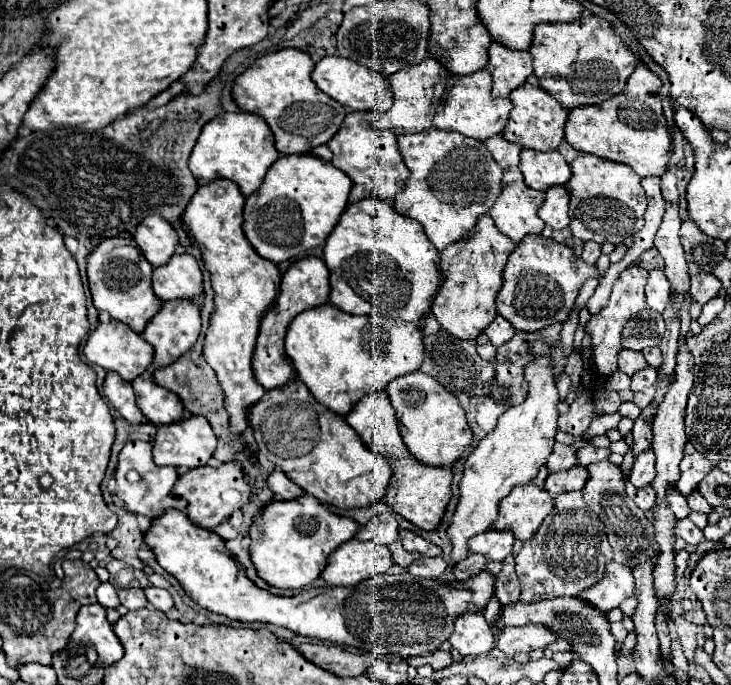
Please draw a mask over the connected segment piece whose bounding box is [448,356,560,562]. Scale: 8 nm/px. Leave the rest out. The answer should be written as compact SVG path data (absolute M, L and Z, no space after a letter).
M540 356L524 368L524 378L528 382L528 396L522 404L506 408L498 418L496 428L480 440L474 452L464 462L464 476L460 482L460 502L456 514L448 528L448 536L454 544L452 560L460 562L468 556L468 540L476 534L486 532L498 516L498 504L506 498L514 486L524 486L536 478L538 468L546 464L552 454L554 436L558 432L558 386L552 372L552 358Z

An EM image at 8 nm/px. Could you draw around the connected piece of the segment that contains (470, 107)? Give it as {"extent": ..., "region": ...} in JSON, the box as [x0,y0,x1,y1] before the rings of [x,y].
{"extent":[434,68,512,140],"region":[[[486,68],[468,76],[450,76],[440,110],[434,114],[434,126],[440,130],[454,130],[476,140],[486,140],[488,136],[502,134],[512,110],[512,102],[510,98],[494,98],[490,90],[492,78]]]}

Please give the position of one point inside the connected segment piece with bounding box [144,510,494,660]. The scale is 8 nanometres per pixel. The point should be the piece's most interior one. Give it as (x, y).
(389, 616)

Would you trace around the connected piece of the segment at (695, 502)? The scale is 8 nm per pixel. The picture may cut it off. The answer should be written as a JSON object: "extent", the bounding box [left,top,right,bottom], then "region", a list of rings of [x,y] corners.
{"extent":[686,490,712,512],"region":[[[694,490],[686,500],[688,500],[688,506],[690,506],[694,512],[710,512],[710,510],[712,510],[710,504],[702,498],[702,494],[700,494],[698,490]]]}

